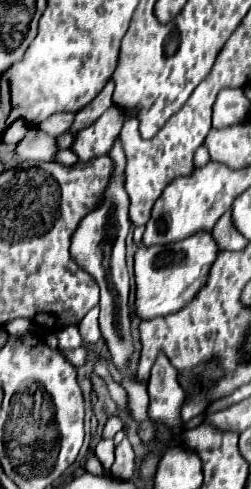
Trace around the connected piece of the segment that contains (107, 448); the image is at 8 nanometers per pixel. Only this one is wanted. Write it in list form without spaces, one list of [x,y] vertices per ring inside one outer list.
[[[102,439],[102,441],[96,445],[94,453],[96,453],[96,457],[100,459],[104,471],[110,471],[112,463],[114,463],[114,443],[112,443],[112,439],[108,439],[108,441]]]

